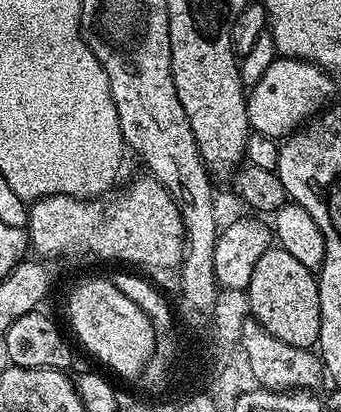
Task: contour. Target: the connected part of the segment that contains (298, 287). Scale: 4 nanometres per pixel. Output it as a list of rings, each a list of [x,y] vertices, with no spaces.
[[[272,248],[257,260],[247,289],[250,317],[259,322],[277,340],[293,344],[293,348],[310,350],[318,347],[321,332],[321,304],[318,277],[305,264],[289,256],[289,252]]]

